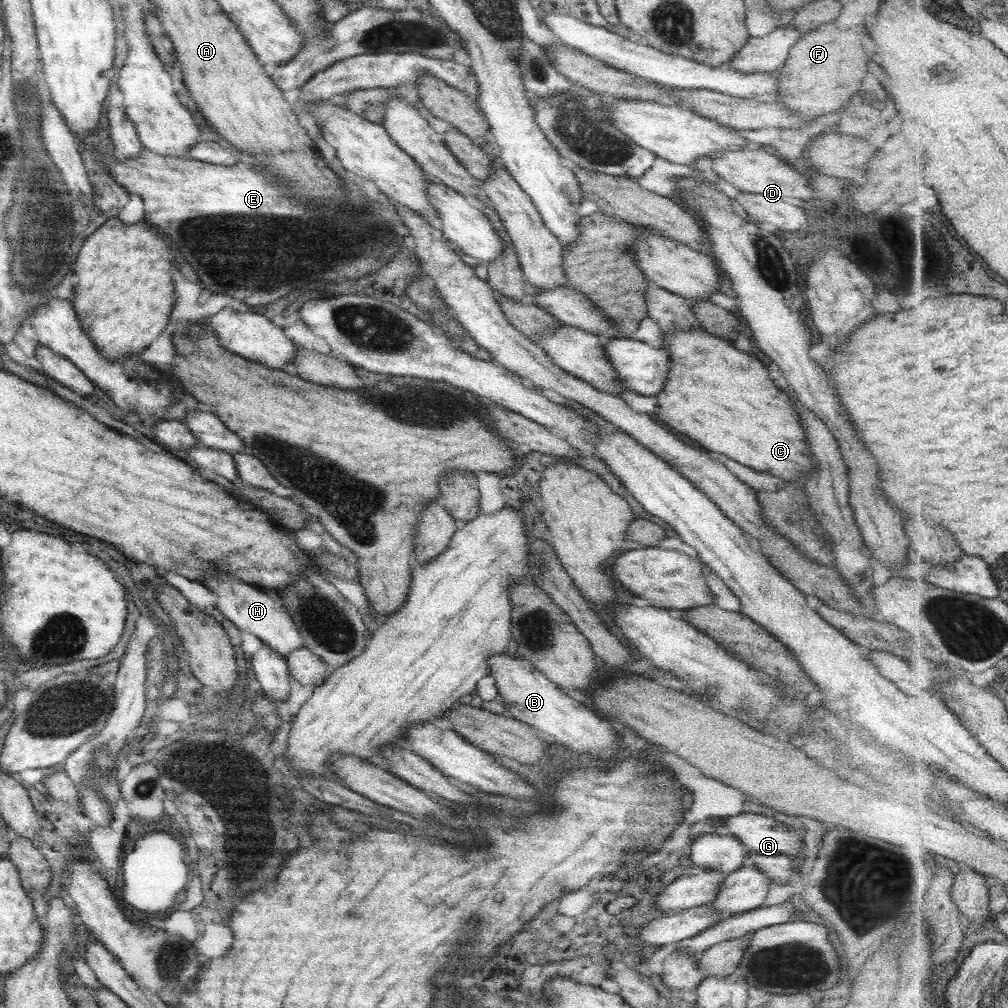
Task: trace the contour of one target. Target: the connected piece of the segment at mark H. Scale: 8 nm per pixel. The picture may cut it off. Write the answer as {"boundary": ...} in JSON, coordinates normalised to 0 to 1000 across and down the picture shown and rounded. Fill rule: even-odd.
{"boundary":[[[209,568],[205,570],[200,579],[208,585],[213,592],[213,603],[225,613],[229,619],[232,619],[237,626],[241,626],[254,631],[261,640],[283,653],[290,645],[300,641],[300,635],[296,623],[289,615],[289,611],[280,600],[275,589],[271,587],[247,581],[226,569]]]}

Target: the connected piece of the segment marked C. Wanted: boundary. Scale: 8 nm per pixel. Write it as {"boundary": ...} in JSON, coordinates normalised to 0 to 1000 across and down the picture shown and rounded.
{"boundary":[[[702,298],[685,300],[687,312],[693,319],[691,327],[667,327],[658,330],[657,345],[663,351],[663,368],[658,387],[649,391],[652,400],[651,412],[660,423],[680,431],[701,448],[716,450],[737,462],[751,468],[777,474],[779,478],[795,474],[805,466],[801,444],[797,438],[797,427],[787,406],[786,395],[779,387],[769,384],[761,374],[760,363],[751,352],[731,347],[724,339],[724,333],[734,321],[727,310],[705,302]]]}

